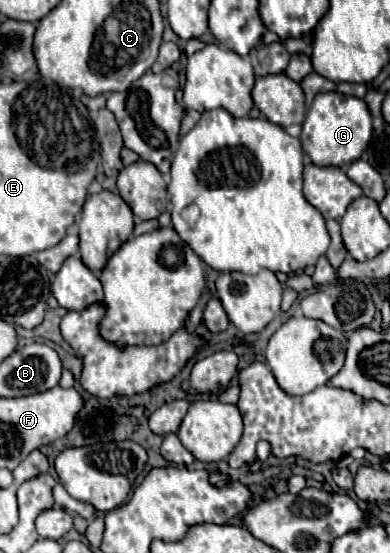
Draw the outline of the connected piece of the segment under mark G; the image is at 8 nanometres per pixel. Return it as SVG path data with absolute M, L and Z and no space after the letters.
M340 92L318 94L306 114L302 128L302 148L316 166L346 168L354 160L360 160L366 144L372 138L372 114L362 98L346 96Z

